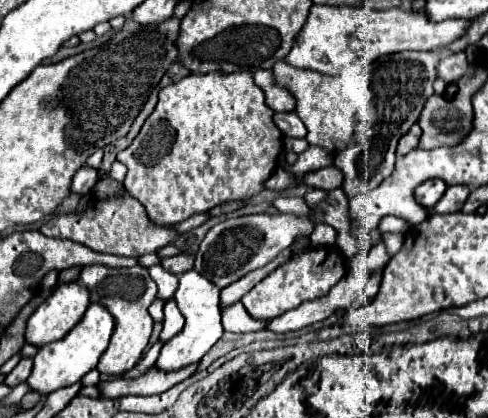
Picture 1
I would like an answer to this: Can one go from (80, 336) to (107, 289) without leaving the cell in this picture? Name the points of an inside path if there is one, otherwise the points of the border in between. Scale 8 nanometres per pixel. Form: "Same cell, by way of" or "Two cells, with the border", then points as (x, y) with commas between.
Two cells, with the border (91, 303), (99, 302), (103, 304), (116, 319), (116, 327), (114, 328), (112, 339), (109, 341), (108, 349), (101, 355), (96, 369)

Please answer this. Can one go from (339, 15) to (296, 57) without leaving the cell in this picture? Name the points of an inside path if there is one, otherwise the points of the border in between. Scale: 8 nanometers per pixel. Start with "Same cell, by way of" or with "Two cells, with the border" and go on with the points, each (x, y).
Same cell, by way of (318, 37)

